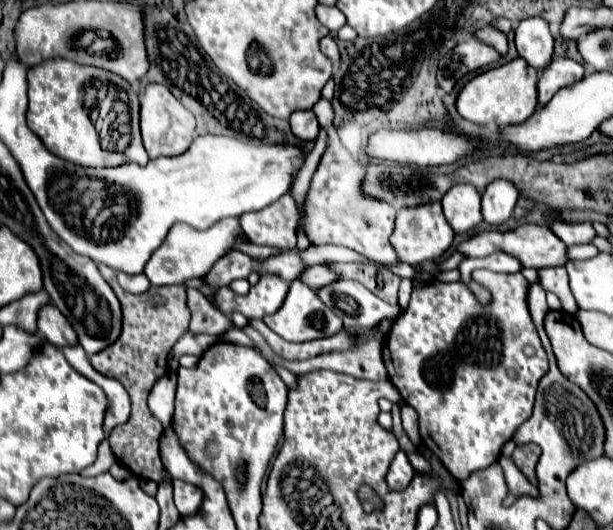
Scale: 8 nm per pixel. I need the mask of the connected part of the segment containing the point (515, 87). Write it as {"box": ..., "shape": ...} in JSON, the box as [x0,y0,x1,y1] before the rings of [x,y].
{"box":[455,57,537,127],"shape":[[[517,57],[511,63],[505,63],[497,69],[483,71],[481,75],[473,77],[457,95],[455,101],[457,113],[477,125],[497,125],[509,127],[519,125],[531,117],[537,107],[537,71],[527,65],[525,59]]]}

